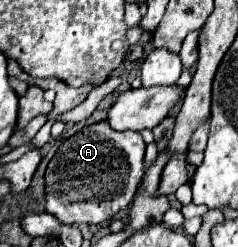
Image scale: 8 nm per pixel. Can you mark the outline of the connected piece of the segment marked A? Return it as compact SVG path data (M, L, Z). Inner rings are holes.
M107 120L95 122L81 132L67 138L55 156L51 158L47 172L45 172L45 190L47 190L47 206L45 210L53 214L61 224L73 224L73 222L87 222L87 224L99 224L111 220L117 212L125 210L129 202L133 200L137 186L145 174L145 142L139 132L127 130L117 132L109 126Z

